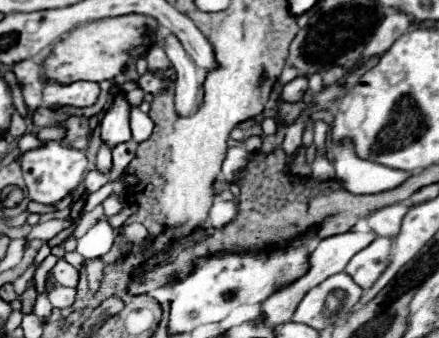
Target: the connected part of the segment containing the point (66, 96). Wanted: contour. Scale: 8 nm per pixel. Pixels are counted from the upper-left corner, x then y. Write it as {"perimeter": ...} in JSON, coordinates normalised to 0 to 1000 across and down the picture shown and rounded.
{"perimeter":[[[169,240],[155,251],[109,246],[100,257],[100,311],[159,311],[159,317],[210,317],[228,281],[228,246],[205,240]]]}

